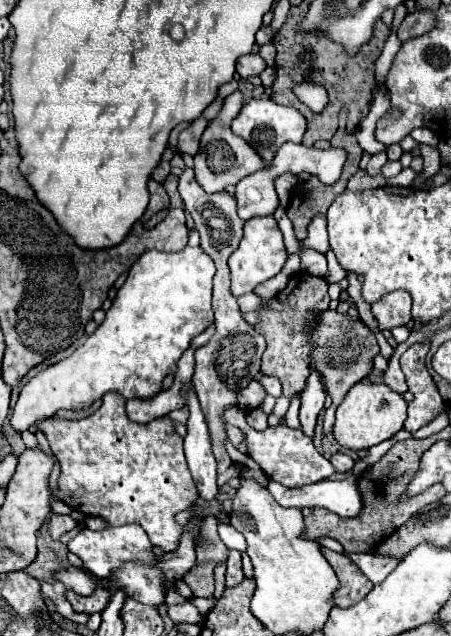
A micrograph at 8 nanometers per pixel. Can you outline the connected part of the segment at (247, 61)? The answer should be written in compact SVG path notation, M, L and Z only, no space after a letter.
M258 53L242 55L242 57L238 57L238 61L236 61L236 71L240 73L242 79L248 79L248 77L252 77L252 75L258 75L264 67L266 67L266 63L264 63L264 59L262 59Z

